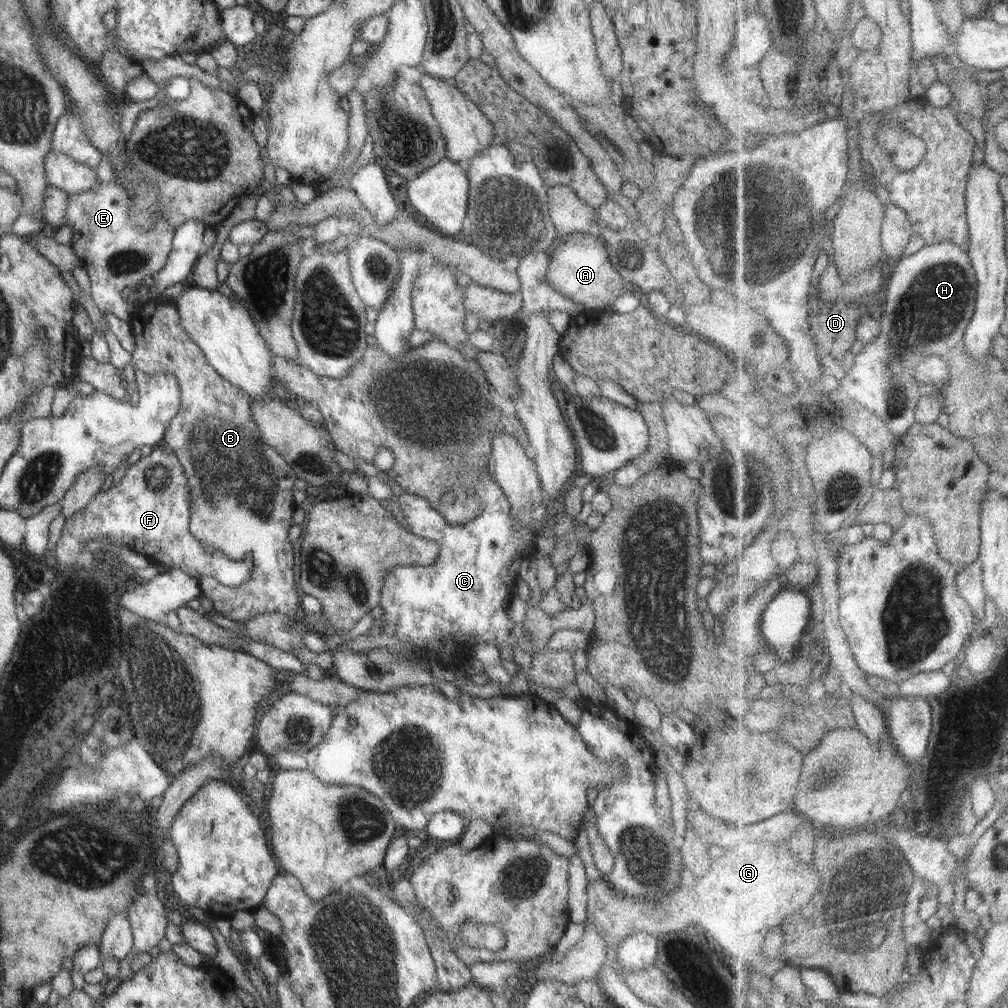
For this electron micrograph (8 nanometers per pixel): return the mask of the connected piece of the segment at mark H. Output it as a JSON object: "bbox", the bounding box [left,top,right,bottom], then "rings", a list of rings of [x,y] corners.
{"bbox":[842,241,979,438],"rings":[[[944,241],[934,245],[926,244],[923,249],[920,249],[917,253],[910,256],[905,256],[899,261],[899,264],[891,276],[891,280],[887,288],[886,305],[883,311],[881,319],[881,332],[880,336],[874,340],[865,344],[865,348],[860,352],[855,360],[853,368],[850,370],[850,375],[842,382],[843,398],[847,401],[856,401],[862,403],[865,407],[868,407],[870,411],[874,411],[880,418],[884,418],[888,422],[888,427],[894,432],[894,435],[898,438],[904,437],[910,430],[916,425],[917,410],[922,400],[922,392],[920,387],[923,385],[918,378],[916,378],[916,369],[920,365],[924,364],[924,361],[928,360],[928,357],[932,355],[940,355],[942,357],[948,357],[950,352],[954,349],[963,348],[967,330],[971,325],[973,318],[977,311],[977,304],[979,301],[979,275],[977,274],[976,267],[974,266],[971,254],[964,250],[963,246],[960,246],[952,241]]]}

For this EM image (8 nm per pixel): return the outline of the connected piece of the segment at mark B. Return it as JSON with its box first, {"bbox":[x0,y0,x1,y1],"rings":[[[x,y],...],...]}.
{"bbox":[130,300,301,621],"rings":[[[157,300],[138,307],[132,315],[130,324],[136,333],[135,349],[131,352],[132,366],[146,374],[174,373],[180,385],[180,408],[176,416],[168,422],[164,434],[164,442],[172,448],[179,459],[191,489],[191,511],[189,531],[202,541],[208,553],[220,552],[229,560],[251,561],[249,580],[235,587],[224,586],[211,577],[197,579],[201,594],[207,598],[209,608],[216,610],[226,618],[236,621],[252,619],[262,613],[278,612],[297,618],[300,615],[301,603],[296,574],[294,574],[294,550],[288,539],[288,530],[292,526],[292,515],[296,509],[293,499],[296,474],[276,453],[276,449],[267,446],[261,438],[256,422],[252,418],[250,397],[245,396],[242,389],[230,384],[222,378],[214,367],[206,360],[202,349],[190,338],[187,330],[180,324],[178,310],[170,301],[159,303]]]}

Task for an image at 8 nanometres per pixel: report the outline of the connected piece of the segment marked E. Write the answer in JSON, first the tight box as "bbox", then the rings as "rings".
{"bbox":[64,180,175,313],"rings":[[[102,180],[82,194],[68,198],[64,214],[64,225],[72,226],[71,246],[86,269],[90,279],[91,297],[103,313],[111,313],[110,304],[100,302],[100,284],[112,287],[112,296],[132,283],[141,283],[143,278],[162,270],[172,250],[175,228],[165,218],[154,217],[154,225],[148,231],[138,231],[130,219],[132,199],[127,190],[118,182],[104,183]]]}

